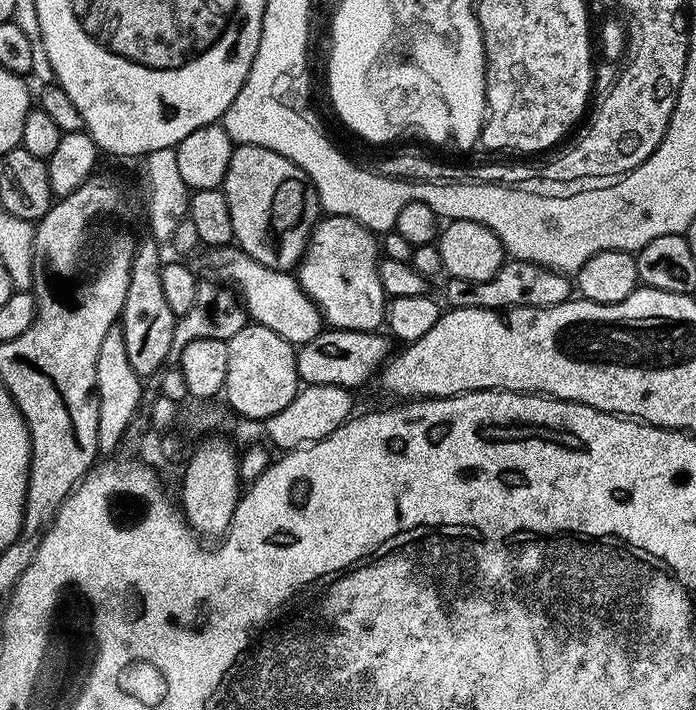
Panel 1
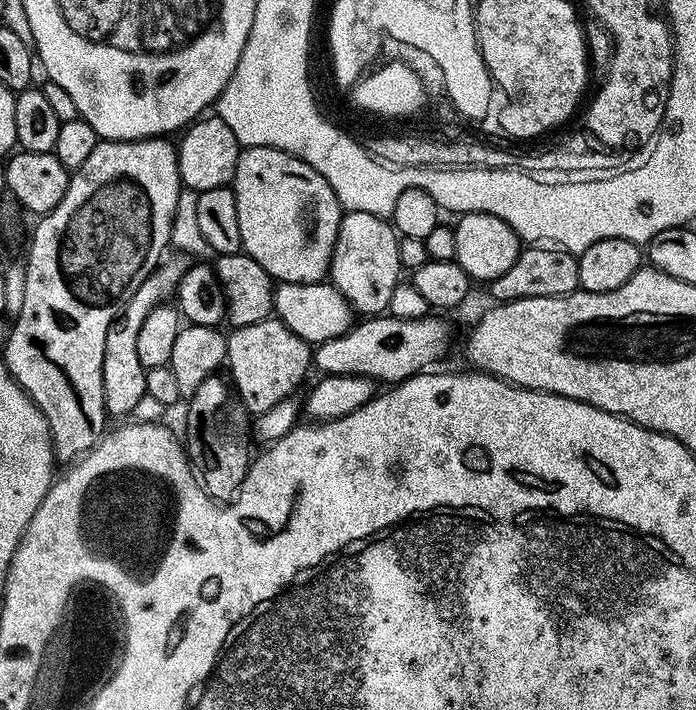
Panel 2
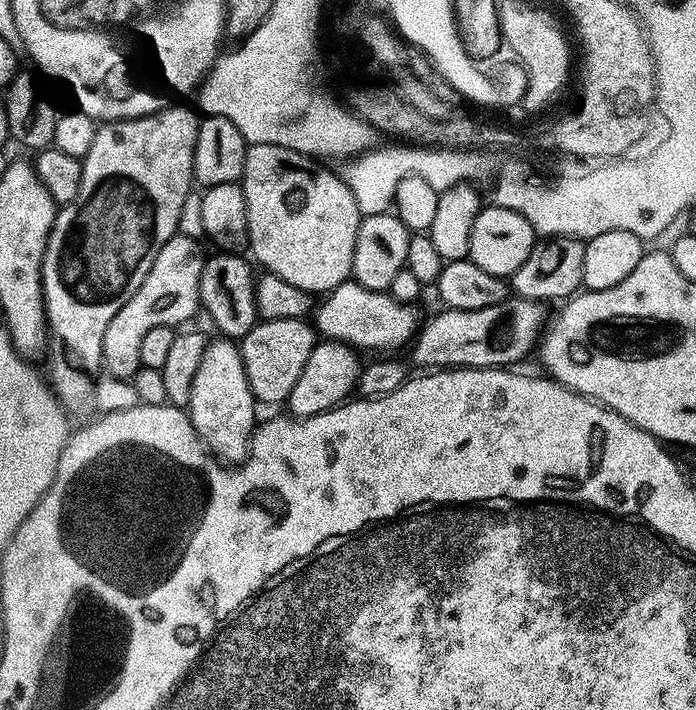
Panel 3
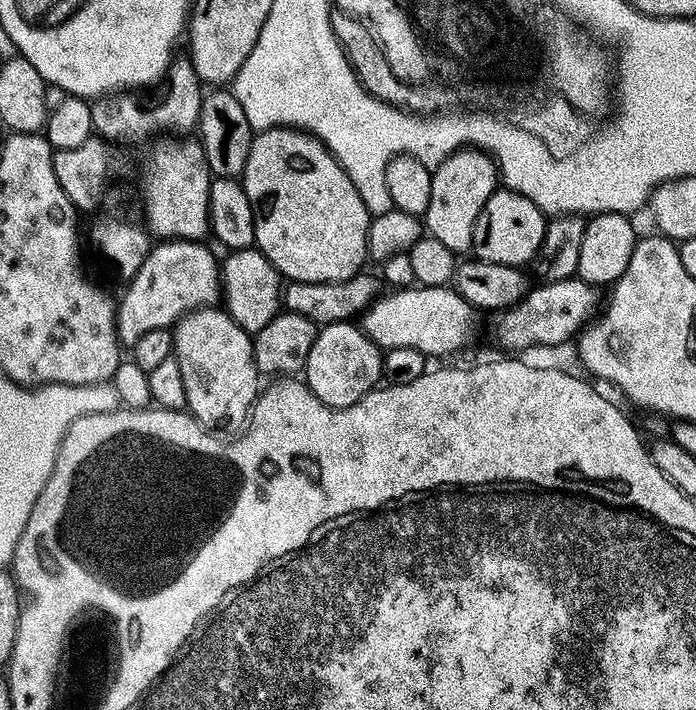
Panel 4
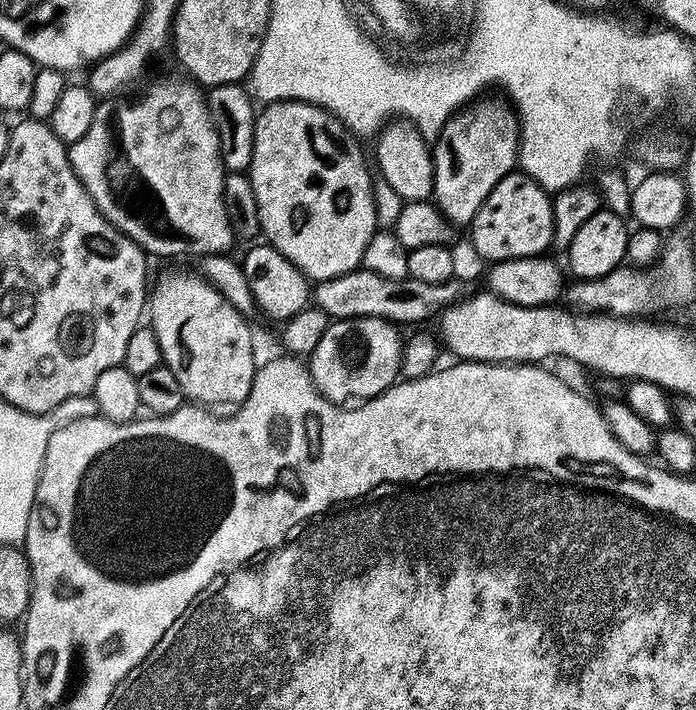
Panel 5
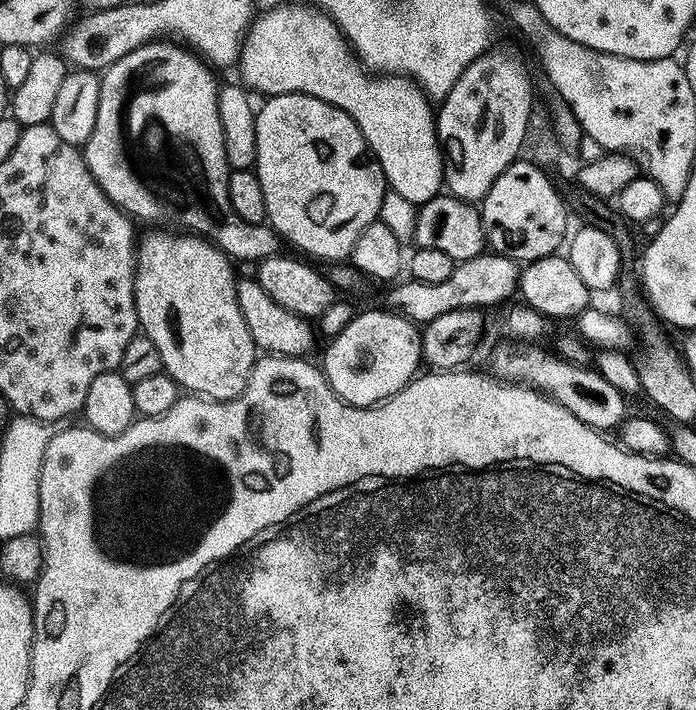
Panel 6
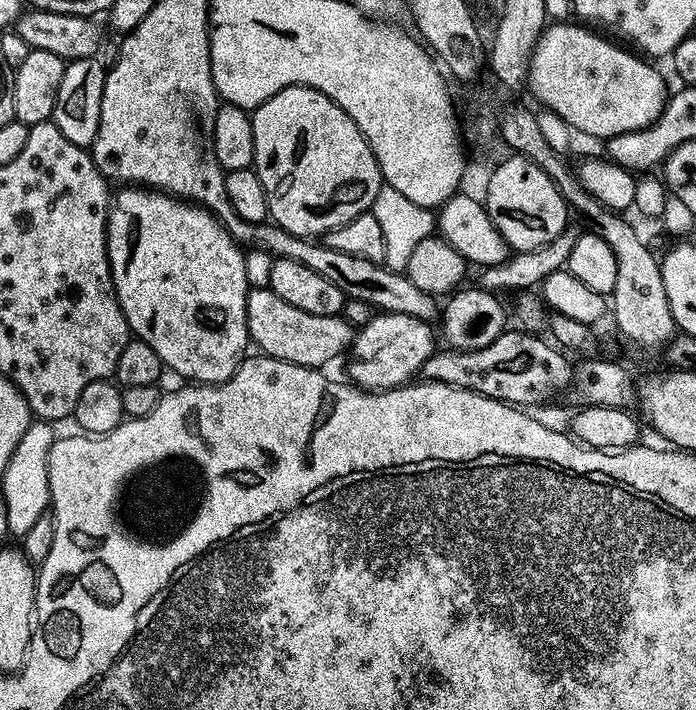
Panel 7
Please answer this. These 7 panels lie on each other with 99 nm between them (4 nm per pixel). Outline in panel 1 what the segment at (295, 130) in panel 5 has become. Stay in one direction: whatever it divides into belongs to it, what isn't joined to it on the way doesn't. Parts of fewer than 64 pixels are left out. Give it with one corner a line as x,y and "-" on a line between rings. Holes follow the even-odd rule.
253,144
235,145
230,154
230,166
222,185
226,206
230,206
230,223
234,225
235,243
241,252
261,263
262,266
287,272
295,269
304,258
304,249
312,237
322,209
316,198
316,190
308,183
304,171
290,158
274,150
266,150

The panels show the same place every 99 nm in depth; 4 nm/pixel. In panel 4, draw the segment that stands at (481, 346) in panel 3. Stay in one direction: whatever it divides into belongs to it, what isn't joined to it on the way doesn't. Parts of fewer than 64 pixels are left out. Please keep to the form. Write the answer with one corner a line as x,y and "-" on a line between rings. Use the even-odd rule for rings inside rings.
580,277
554,283
539,283
525,293
512,308
505,309
494,324
494,338
504,348
517,352
532,345
559,347
569,343
597,313
597,287

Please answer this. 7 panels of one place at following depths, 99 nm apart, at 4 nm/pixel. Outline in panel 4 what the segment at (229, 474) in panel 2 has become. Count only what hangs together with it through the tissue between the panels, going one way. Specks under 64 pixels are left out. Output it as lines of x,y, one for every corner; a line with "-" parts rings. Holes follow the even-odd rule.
216,306
198,308
176,321
172,351
186,385
187,411
201,424
243,425
247,421
262,388
262,373
256,368
252,342
250,333

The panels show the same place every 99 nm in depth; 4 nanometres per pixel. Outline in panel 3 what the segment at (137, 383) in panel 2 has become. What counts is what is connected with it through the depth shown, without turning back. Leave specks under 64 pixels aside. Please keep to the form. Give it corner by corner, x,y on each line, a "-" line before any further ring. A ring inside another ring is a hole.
177,234
169,238
162,250
158,250
158,258
154,258
154,266
150,266
150,274
146,274
142,286
138,286
130,302
126,302
126,306
110,318
110,326
106,326
106,334
102,338
102,368
107,375
131,381
142,367
142,338
155,328
172,328
190,319
196,308
198,312
201,307
200,279
206,259
206,252
200,249
200,245
199,239

